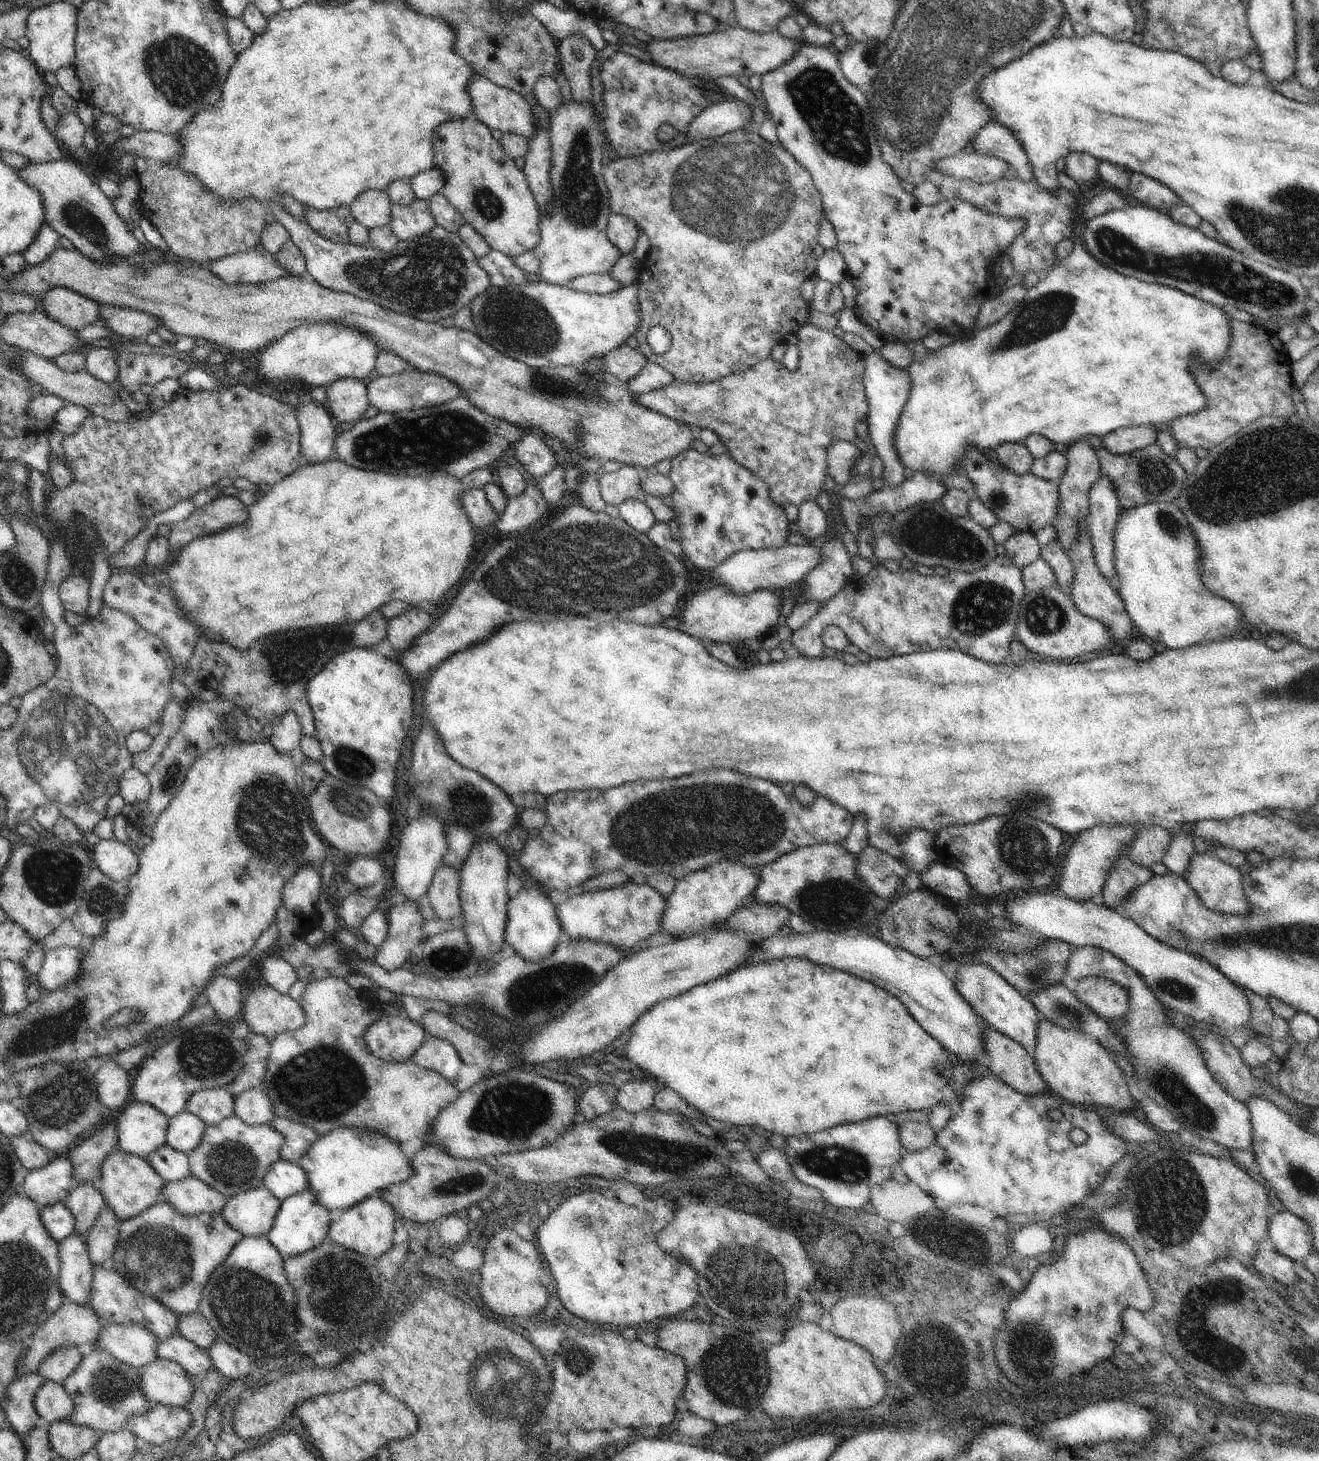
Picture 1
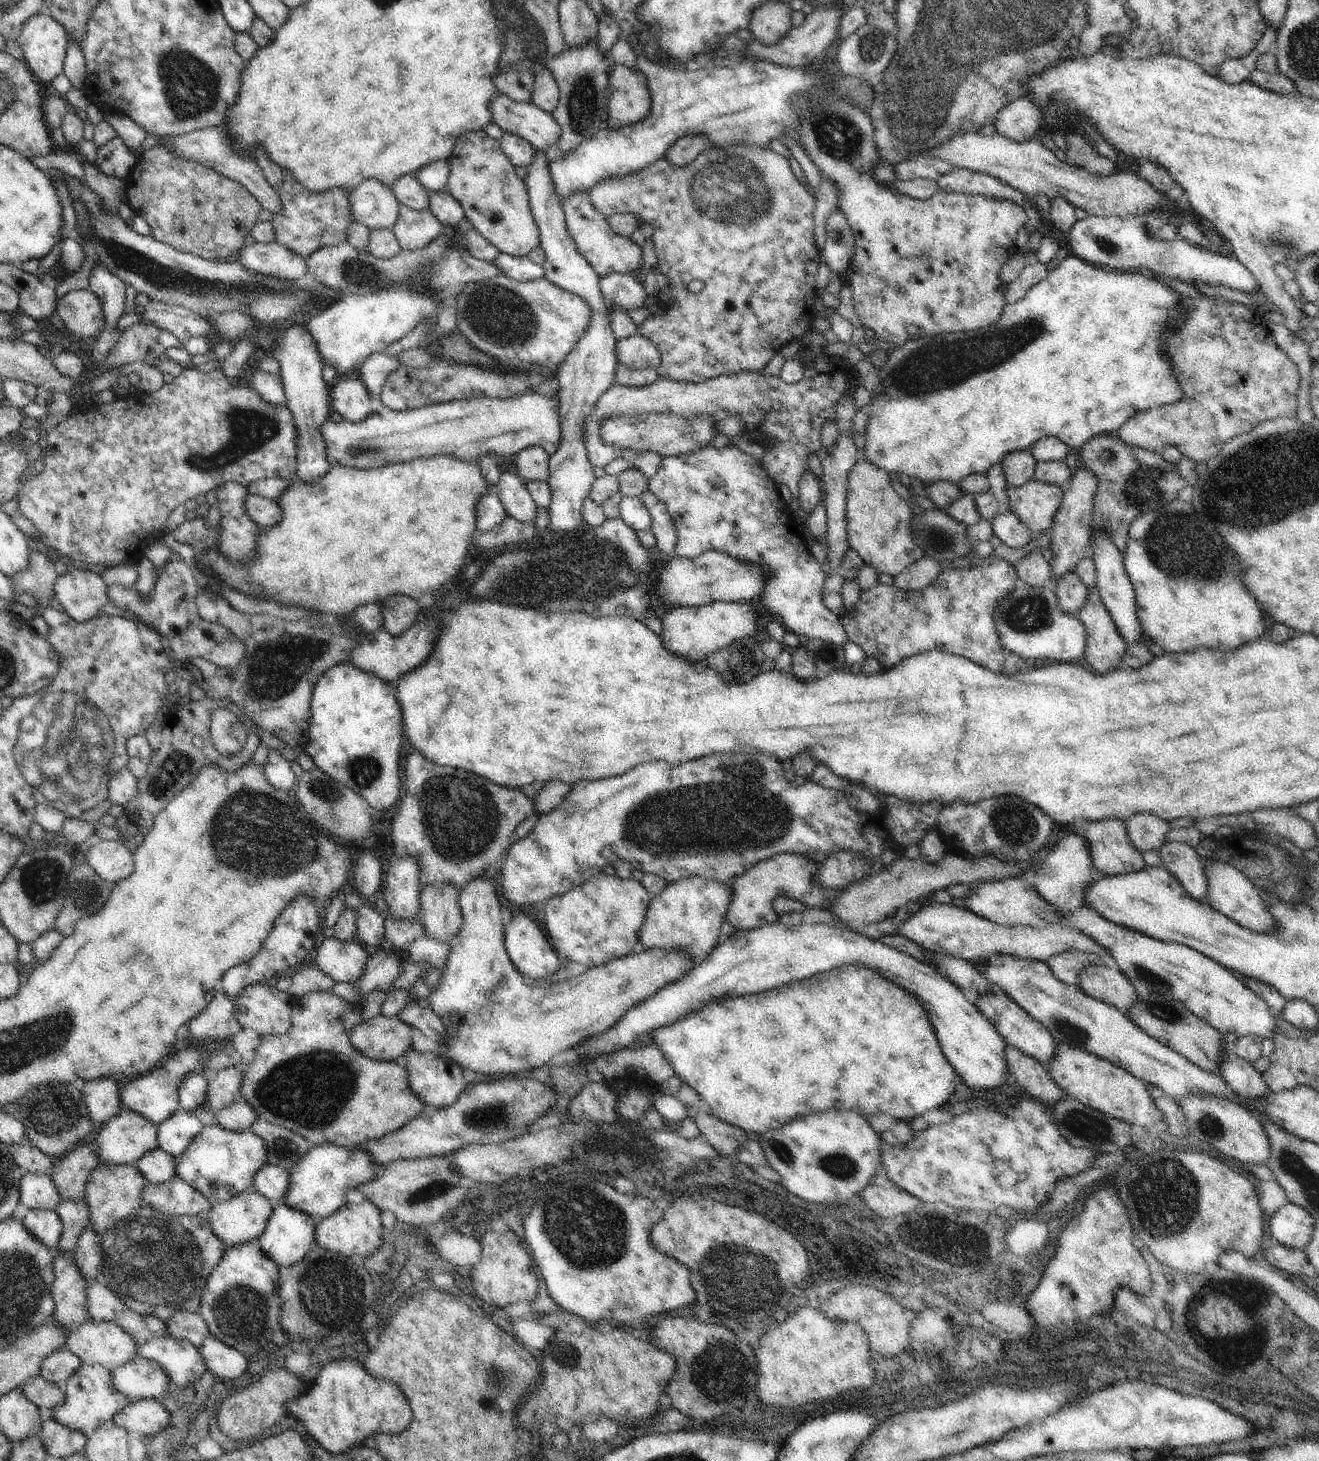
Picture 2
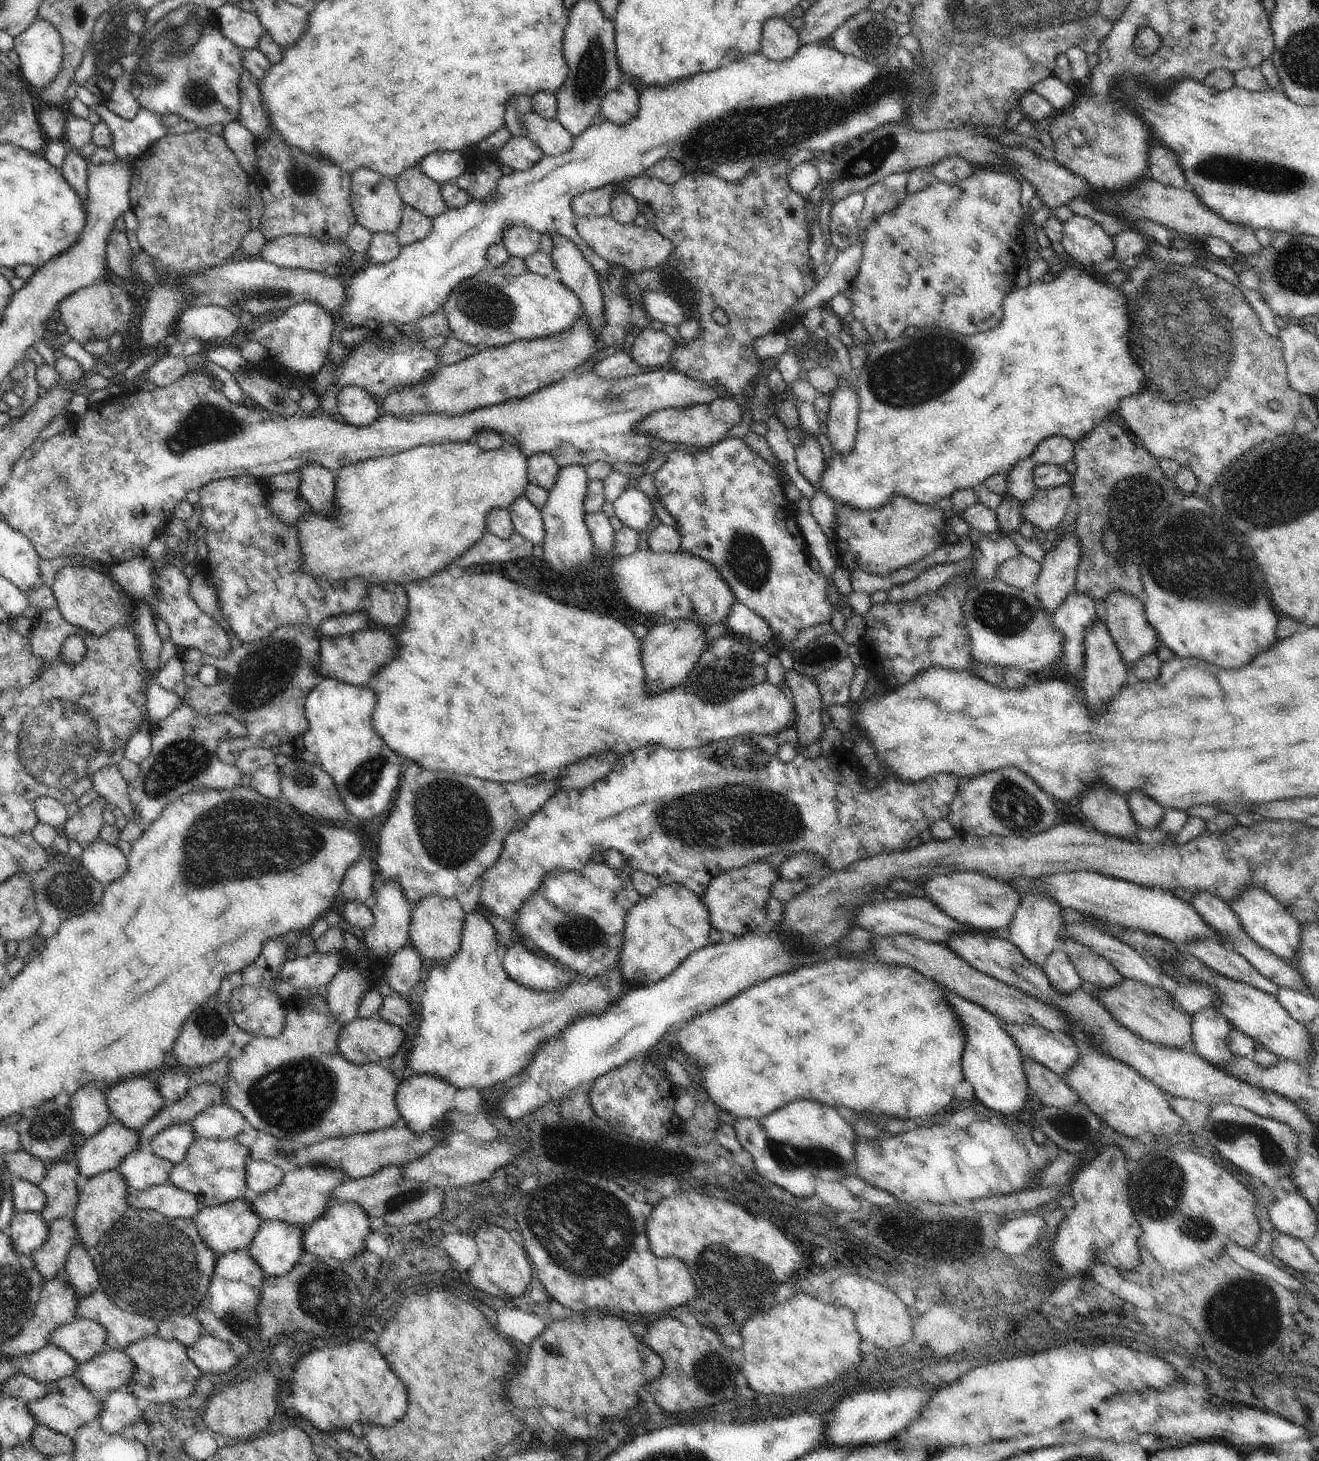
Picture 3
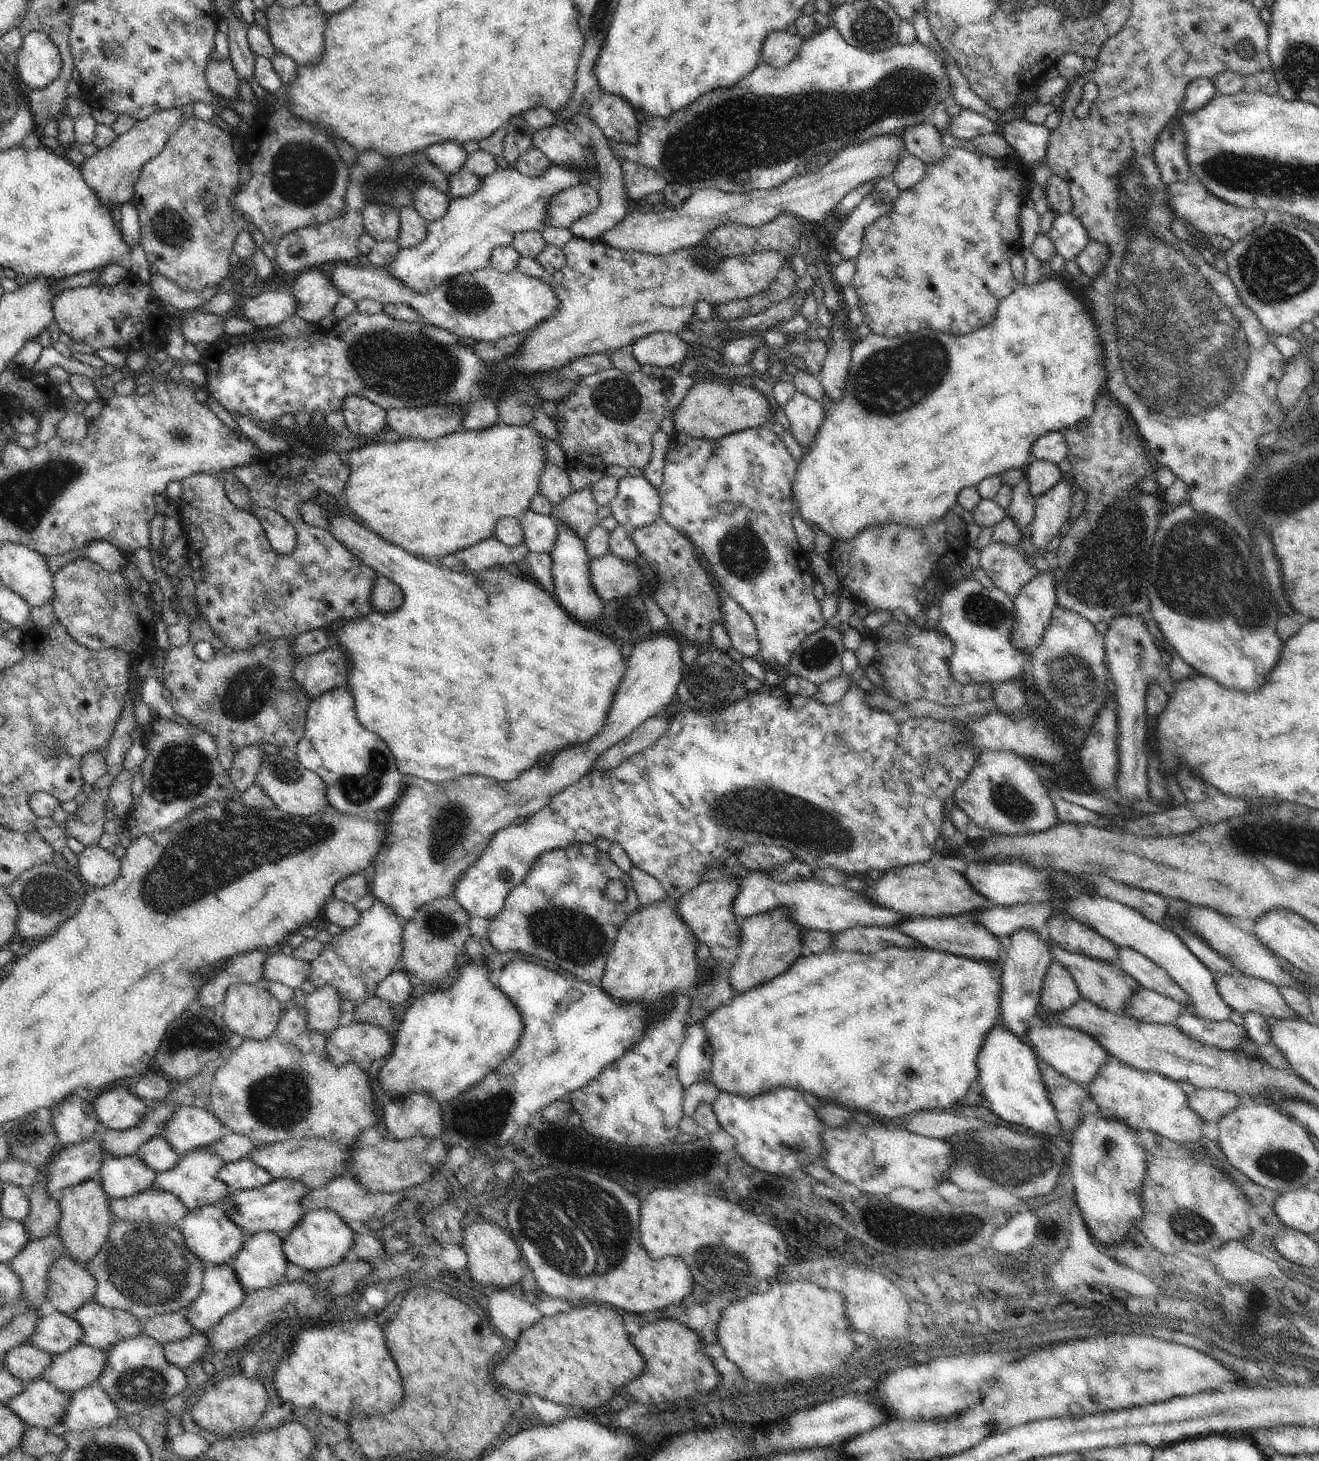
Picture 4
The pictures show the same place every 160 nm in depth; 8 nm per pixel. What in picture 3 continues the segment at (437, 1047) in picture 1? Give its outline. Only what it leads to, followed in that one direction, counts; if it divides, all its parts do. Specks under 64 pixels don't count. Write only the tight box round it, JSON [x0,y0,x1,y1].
[394,1074,458,1134]

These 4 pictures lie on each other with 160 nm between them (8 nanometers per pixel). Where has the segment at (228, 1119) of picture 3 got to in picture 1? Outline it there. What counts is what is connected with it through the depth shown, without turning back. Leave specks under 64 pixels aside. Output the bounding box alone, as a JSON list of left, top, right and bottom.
[234,1086,276,1125]

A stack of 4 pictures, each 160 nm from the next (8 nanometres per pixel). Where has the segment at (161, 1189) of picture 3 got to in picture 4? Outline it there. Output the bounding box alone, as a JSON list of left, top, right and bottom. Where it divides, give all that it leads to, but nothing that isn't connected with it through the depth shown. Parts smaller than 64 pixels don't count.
[109,1188,189,1224]

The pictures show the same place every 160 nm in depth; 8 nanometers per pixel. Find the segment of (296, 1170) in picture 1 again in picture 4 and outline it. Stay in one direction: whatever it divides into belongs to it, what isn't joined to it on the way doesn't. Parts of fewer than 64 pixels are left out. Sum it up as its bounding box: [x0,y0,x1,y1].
[219,1158,274,1193]

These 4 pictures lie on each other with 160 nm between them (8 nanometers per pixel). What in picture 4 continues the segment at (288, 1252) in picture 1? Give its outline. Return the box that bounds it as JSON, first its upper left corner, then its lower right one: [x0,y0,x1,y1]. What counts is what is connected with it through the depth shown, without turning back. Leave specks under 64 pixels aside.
[231,1231,288,1293]

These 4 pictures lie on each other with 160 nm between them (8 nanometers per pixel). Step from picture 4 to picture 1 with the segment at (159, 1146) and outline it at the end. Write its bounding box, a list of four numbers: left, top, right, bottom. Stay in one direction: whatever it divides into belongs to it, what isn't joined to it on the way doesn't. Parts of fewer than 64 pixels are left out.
[166,1109,207,1154]

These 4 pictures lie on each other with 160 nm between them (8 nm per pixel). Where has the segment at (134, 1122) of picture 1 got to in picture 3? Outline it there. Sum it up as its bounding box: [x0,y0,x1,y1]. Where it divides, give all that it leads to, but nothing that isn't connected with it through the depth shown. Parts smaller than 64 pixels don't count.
[70,1119,140,1181]

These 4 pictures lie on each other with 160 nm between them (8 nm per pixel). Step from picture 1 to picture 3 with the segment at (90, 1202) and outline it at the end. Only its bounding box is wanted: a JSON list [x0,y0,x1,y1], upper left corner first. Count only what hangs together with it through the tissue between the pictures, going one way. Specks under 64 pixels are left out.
[30,1215,79,1280]

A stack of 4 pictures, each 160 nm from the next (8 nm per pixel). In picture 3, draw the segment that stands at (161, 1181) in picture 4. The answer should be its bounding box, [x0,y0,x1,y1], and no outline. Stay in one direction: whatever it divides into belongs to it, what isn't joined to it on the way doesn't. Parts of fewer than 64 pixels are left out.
[164,1139,250,1210]

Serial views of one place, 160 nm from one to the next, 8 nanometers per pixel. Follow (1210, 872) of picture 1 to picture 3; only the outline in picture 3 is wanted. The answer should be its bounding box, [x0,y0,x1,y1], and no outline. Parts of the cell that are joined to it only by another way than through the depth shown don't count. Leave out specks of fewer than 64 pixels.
[1227,888,1302,960]

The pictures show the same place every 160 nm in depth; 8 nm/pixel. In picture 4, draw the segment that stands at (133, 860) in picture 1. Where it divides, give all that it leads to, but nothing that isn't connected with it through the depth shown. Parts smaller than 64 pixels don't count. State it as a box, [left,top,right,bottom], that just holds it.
[75,844,121,888]

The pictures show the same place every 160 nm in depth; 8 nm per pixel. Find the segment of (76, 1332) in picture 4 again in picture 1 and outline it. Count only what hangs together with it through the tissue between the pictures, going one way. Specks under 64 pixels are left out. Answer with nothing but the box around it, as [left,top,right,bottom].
[95,1324,157,1369]

